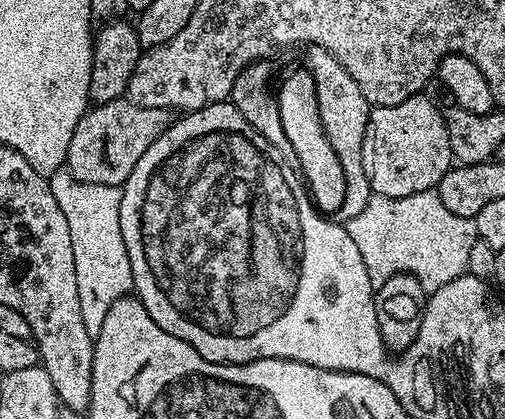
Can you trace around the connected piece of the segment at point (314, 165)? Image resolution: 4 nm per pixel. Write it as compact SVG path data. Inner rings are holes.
M300 66L292 71L283 80L280 88L277 87L276 97L283 134L290 142L295 165L312 198L312 203L321 215L335 215L345 202L346 174L343 173L338 154L330 145L330 140L326 138L321 111L318 110L317 87L312 72L306 66Z

